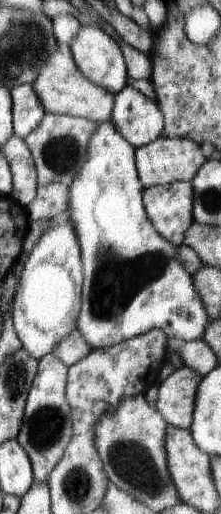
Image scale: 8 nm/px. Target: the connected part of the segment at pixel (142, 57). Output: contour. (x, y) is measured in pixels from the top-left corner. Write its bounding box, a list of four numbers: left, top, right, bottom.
[98,20,153,80]

